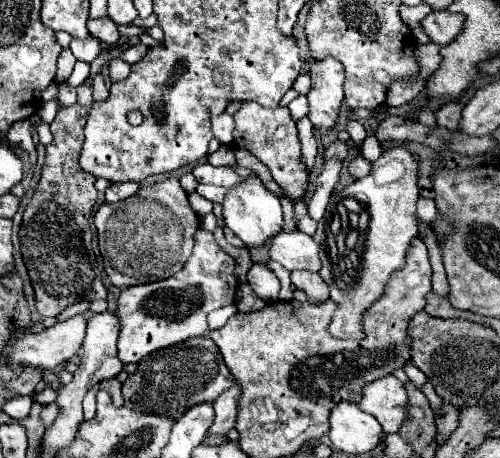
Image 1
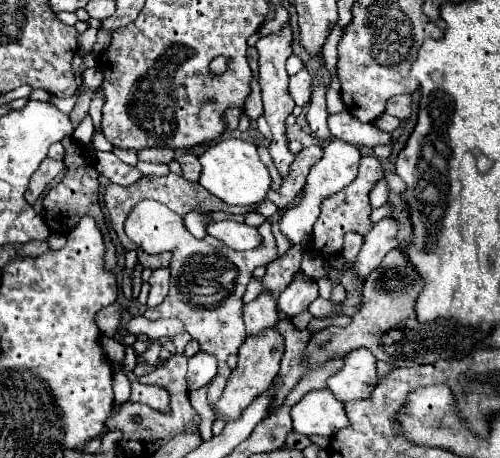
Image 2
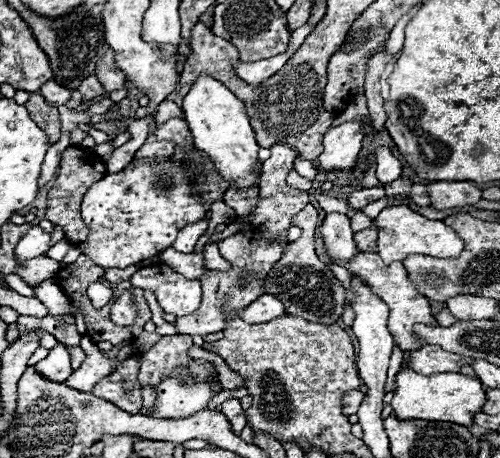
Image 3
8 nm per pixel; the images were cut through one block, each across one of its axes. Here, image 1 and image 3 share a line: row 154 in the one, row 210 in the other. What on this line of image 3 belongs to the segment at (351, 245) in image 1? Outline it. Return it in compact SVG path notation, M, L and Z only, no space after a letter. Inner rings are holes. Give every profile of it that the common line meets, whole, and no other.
M408 204L388 206L374 220L378 224L378 254L386 264L404 260L408 254L424 254L434 258L456 258L462 252L464 242L454 230L450 230L442 220L428 220L418 212L412 212Z

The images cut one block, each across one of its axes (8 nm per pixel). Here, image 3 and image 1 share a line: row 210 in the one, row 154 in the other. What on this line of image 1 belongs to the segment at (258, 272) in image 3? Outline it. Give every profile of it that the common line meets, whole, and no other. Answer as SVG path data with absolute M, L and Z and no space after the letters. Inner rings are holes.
M242 102L240 110L234 114L234 122L236 122L234 146L252 152L262 164L266 164L276 184L294 200L304 198L308 174L306 174L306 168L302 168L300 164L300 140L298 140L296 122L292 120L290 110L282 106L262 108L260 104L254 104L254 102Z

